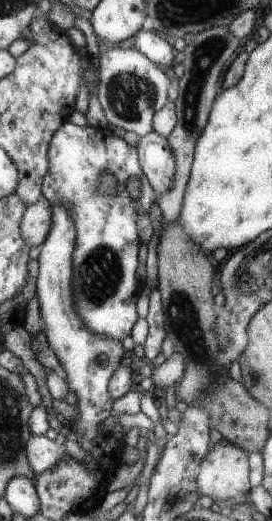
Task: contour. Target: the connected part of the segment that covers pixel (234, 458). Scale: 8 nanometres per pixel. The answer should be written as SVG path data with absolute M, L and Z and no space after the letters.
M217 442L200 464L196 493L207 496L213 503L231 498L242 501L250 490L248 462L240 448L226 442Z

